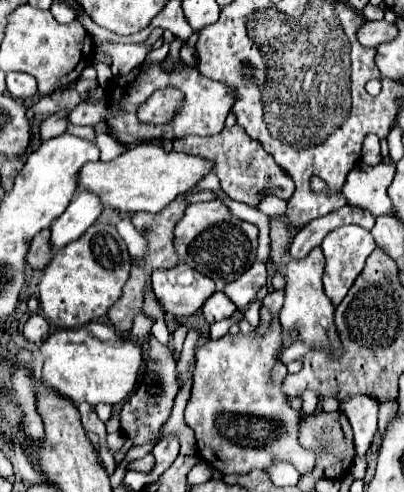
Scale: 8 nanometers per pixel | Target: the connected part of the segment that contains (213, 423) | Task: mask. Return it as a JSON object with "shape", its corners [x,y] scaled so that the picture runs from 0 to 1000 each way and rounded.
{"shape":[[[700,589],[666,593],[656,602],[656,622],[676,638],[676,659],[656,683],[601,683],[601,679],[557,679],[547,691],[522,691],[493,703],[488,711],[488,748],[478,764],[473,809],[458,829],[458,854],[483,878],[488,915],[507,915],[507,939],[542,955],[547,963],[616,963],[621,955],[651,955],[676,935],[710,935],[735,947],[745,963],[765,959],[780,939],[785,923],[775,915],[755,915],[735,898],[735,862],[740,837],[710,821],[710,805],[696,797],[696,776],[710,764],[710,748],[686,732],[686,720],[700,707],[700,679],[696,659],[686,654],[686,638],[700,622]]]}

